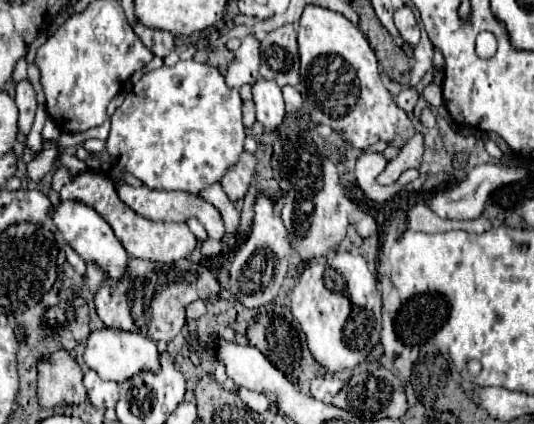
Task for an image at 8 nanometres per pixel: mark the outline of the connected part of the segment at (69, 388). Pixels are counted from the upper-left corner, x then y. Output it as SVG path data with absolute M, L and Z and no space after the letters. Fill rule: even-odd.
M54 351L38 359L38 401L42 407L76 405L86 399L82 369L68 351Z

